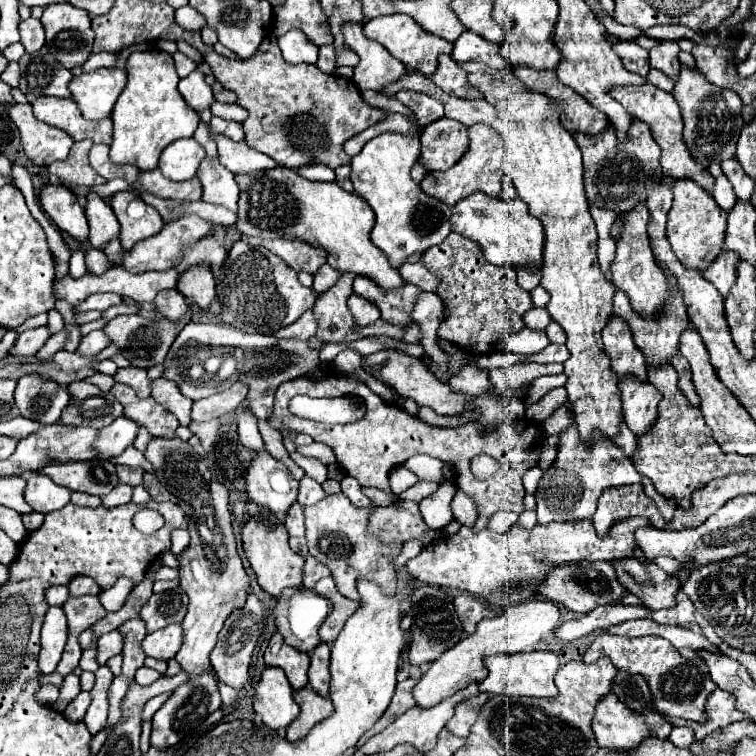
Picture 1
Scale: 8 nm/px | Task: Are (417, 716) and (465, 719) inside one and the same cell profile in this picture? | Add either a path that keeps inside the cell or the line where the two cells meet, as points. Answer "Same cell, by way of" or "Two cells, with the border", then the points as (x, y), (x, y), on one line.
Two cells, with the border (446, 728), (447, 721), (455, 714), (457, 705), (460, 705), (467, 699), (476, 697), (480, 692)

